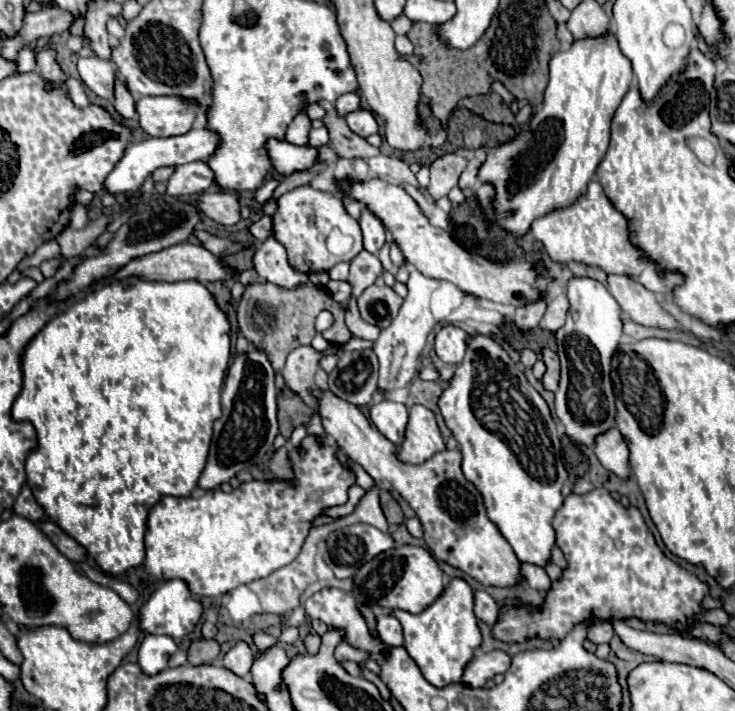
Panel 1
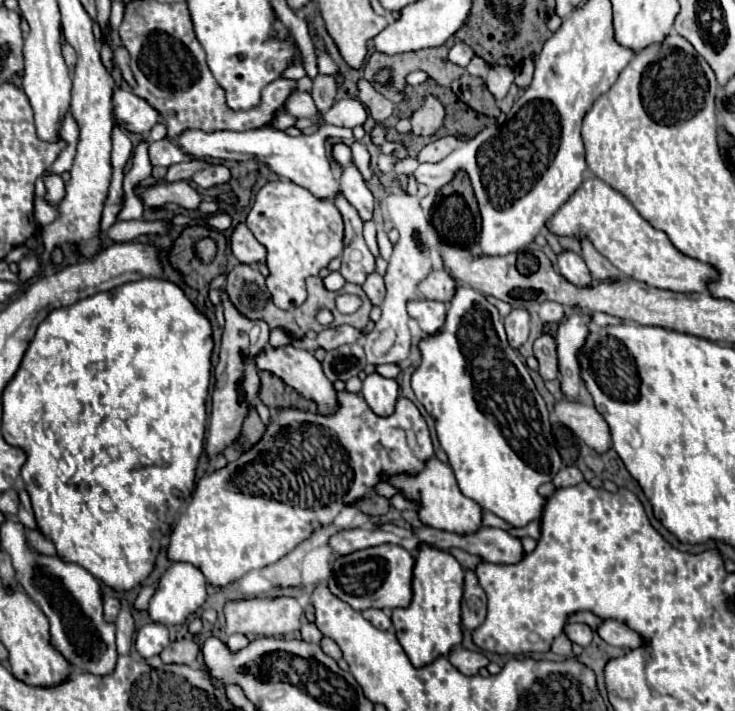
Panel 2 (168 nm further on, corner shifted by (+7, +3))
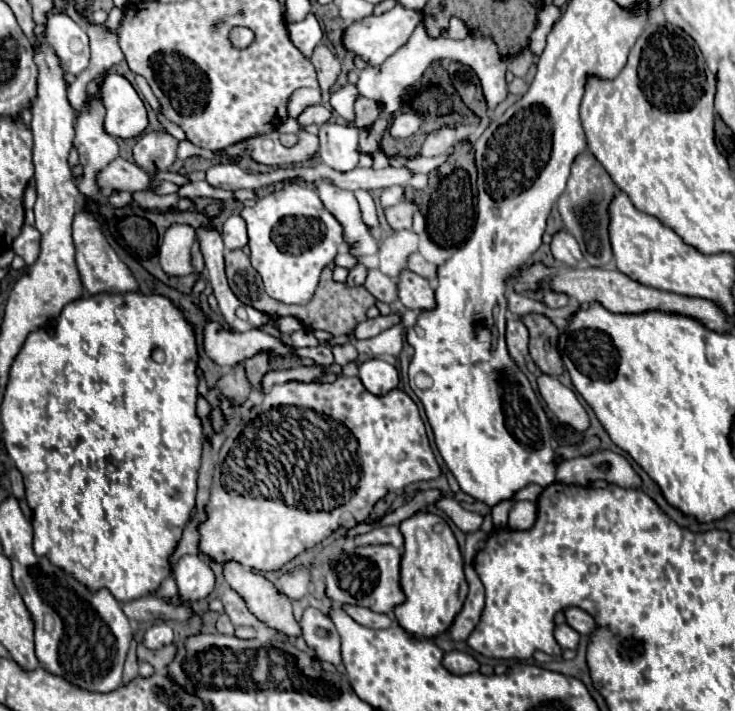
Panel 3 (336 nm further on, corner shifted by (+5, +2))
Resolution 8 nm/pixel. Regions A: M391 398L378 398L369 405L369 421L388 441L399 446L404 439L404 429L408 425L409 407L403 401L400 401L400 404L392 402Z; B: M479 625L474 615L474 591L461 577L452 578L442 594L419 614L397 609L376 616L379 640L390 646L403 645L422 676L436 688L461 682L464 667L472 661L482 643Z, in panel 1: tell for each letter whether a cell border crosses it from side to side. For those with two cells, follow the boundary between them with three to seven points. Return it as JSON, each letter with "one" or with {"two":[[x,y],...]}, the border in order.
{"A":"one","B":{"two":[[390,613],[399,621],[403,645]]}}

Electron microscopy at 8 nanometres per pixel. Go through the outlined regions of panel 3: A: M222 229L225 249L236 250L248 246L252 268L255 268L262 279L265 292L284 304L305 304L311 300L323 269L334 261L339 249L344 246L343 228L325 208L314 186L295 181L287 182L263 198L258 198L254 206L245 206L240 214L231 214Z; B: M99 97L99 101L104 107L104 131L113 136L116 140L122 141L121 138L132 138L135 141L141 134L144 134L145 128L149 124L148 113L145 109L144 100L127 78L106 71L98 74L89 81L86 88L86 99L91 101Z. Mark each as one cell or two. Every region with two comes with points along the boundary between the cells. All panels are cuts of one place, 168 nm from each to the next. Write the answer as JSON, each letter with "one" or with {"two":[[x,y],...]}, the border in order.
{"A":{"two":[[240,214],[246,227],[246,245]]},"B":"one"}

